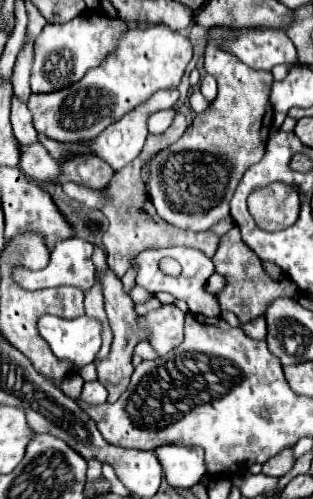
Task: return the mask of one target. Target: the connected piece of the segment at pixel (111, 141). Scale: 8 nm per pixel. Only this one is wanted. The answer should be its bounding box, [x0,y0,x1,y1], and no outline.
[39,88,178,170]

